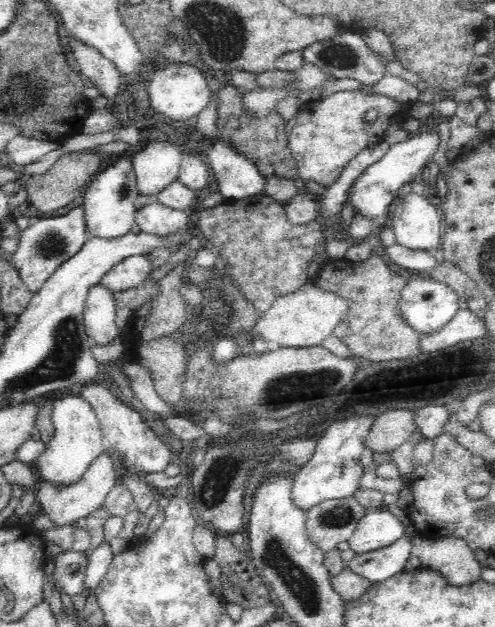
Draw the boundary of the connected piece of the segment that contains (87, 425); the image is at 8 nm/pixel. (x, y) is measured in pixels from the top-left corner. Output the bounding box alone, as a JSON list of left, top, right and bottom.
[32,395,107,487]

